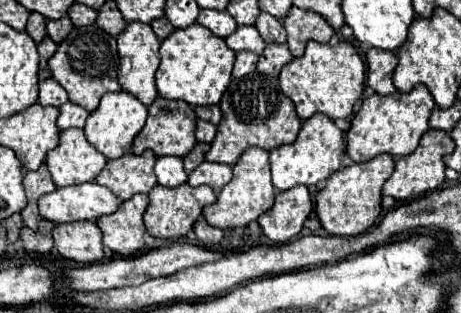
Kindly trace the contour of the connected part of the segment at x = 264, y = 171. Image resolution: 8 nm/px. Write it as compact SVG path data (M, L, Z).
M248 148L242 156L242 160L238 160L238 164L232 168L234 170L234 178L230 180L230 184L226 184L226 188L220 190L218 200L212 206L204 208L204 218L210 226L216 228L244 228L250 222L258 220L260 214L268 212L274 206L274 186L272 186L272 176L270 176L270 160L268 160L268 152L260 150L260 148Z

